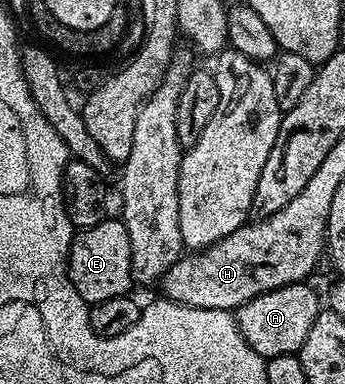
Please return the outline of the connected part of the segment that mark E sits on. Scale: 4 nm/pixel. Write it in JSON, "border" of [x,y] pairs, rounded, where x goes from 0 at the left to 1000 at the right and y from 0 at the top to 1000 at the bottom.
{"border":[[[299,568],[278,589],[235,596],[203,633],[203,674],[191,680],[191,701],[209,745],[220,745],[220,766],[232,766],[252,794],[368,768],[388,729],[383,641],[371,630],[371,599],[351,570]]]}

